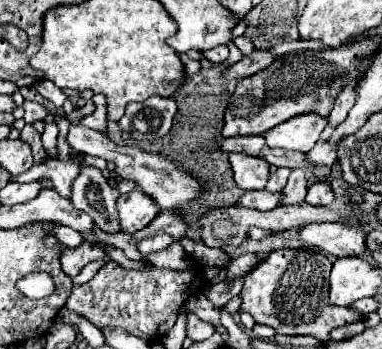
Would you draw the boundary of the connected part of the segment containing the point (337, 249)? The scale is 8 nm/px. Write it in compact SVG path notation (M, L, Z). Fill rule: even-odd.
M310 224L300 230L298 238L306 246L316 246L338 258L360 256L366 250L366 234L360 228L350 228L344 224Z

